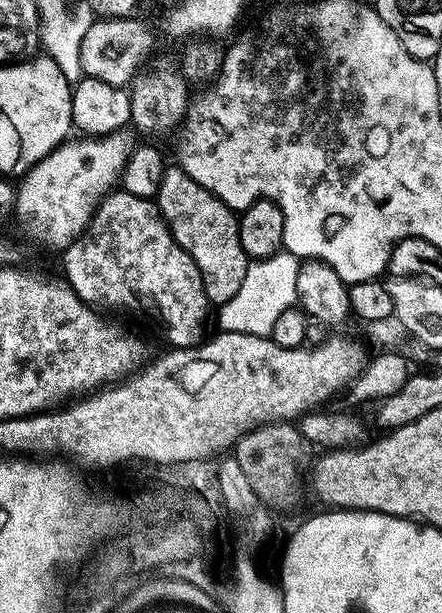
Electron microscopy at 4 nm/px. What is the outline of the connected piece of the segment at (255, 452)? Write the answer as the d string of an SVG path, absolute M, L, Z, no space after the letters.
M291 422L263 424L251 432L245 433L233 449L233 457L246 479L253 486L253 494L268 509L276 508L279 512L287 512L295 508L303 500L303 484L299 481L299 472L312 467L313 445L304 438L300 429Z

